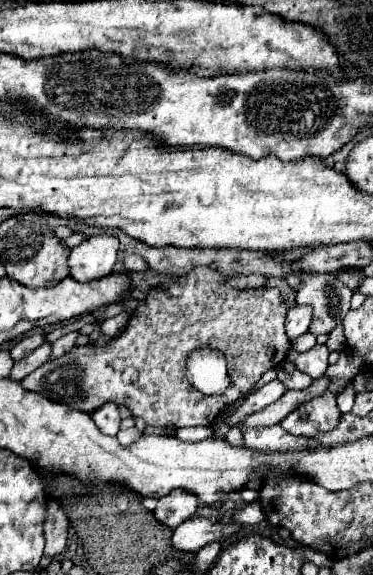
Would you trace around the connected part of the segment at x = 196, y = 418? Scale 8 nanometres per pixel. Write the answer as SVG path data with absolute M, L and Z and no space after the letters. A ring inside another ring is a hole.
M197 267L185 277L161 281L157 289L153 289L145 299L139 301L127 327L111 343L107 343L105 347L97 347L97 345L73 347L63 357L55 361L47 361L39 369L29 373L21 381L21 387L39 393L51 401L71 405L73 409L83 413L91 413L95 407L99 409L99 405L113 401L115 405L125 405L133 413L133 417L141 417L147 425L153 427L161 425L161 427L179 429L189 425L213 425L219 411L225 407L225 401L227 405L231 405L239 397L243 397L243 393L255 381L259 381L259 377L265 371L279 367L287 359L287 353L291 349L291 341L285 335L285 327L283 327L287 305L279 289L277 287L239 289L227 285L227 279L229 277L221 275L215 269ZM201 345L211 345L227 359L229 377L233 381L233 387L227 389L227 395L207 397L197 389L193 389L193 385L187 381L185 377L187 355Z

